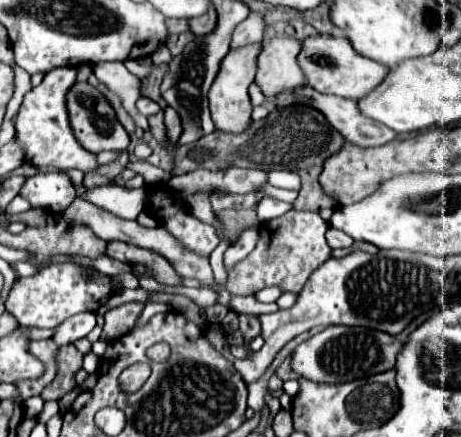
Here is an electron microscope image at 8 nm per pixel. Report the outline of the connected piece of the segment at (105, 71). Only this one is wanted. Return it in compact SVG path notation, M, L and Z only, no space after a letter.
M113 61L113 63L95 65L95 67L93 67L93 73L95 73L95 77L97 77L103 85L107 85L115 95L119 95L123 107L125 107L127 113L133 117L135 125L147 131L147 129L149 129L147 119L141 117L141 115L137 113L137 109L135 109L135 101L141 97L141 91L139 91L141 81L139 81L133 73L129 73L123 63L115 63L115 61Z

